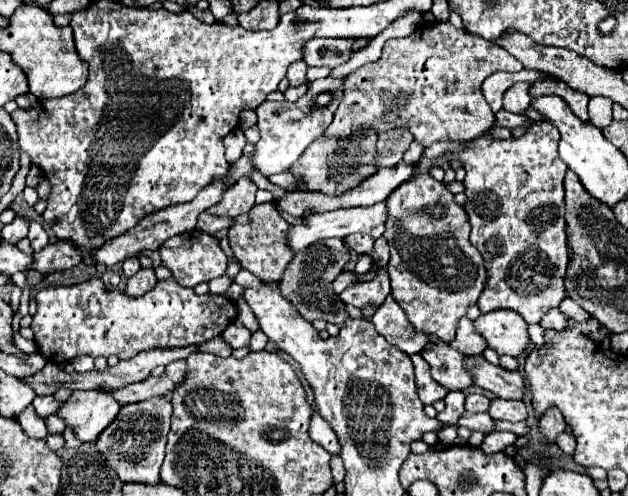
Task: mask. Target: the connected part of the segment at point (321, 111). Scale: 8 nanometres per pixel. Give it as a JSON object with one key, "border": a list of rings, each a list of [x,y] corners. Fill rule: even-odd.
{"border":[[[324,78],[324,80],[314,80],[312,86],[308,88],[308,92],[298,100],[298,102],[262,102],[262,106],[256,108],[258,114],[258,128],[260,128],[260,140],[256,144],[256,156],[254,156],[254,164],[242,156],[238,162],[232,164],[230,174],[228,174],[228,182],[236,182],[242,176],[250,176],[252,174],[252,166],[256,166],[264,176],[268,174],[276,174],[276,172],[286,172],[300,156],[302,152],[310,146],[312,140],[320,138],[326,130],[326,126],[330,126],[334,112],[338,108],[338,102],[342,100],[342,82],[344,78]],[[322,92],[330,92],[334,98],[328,106],[316,106],[316,96]]]}

